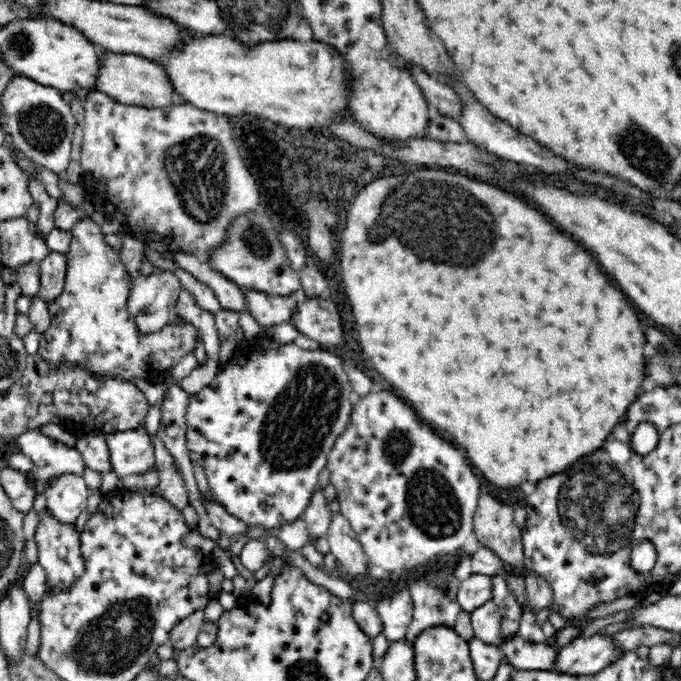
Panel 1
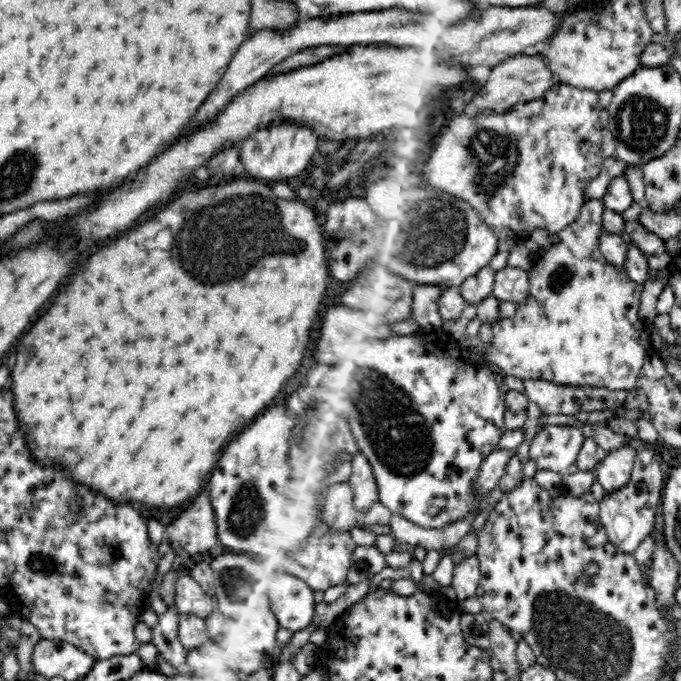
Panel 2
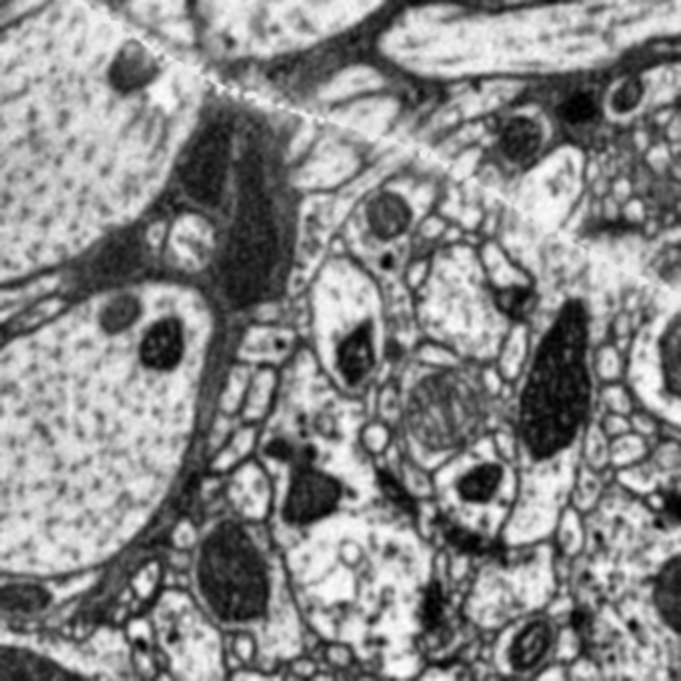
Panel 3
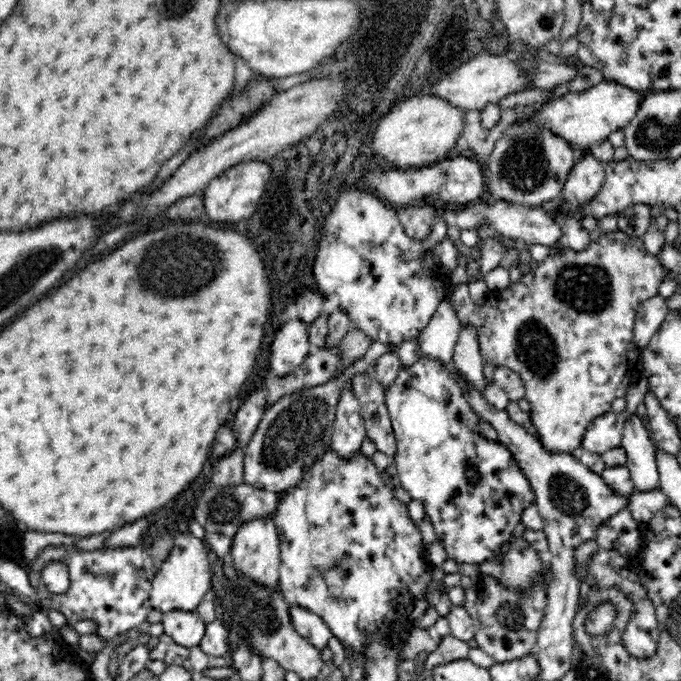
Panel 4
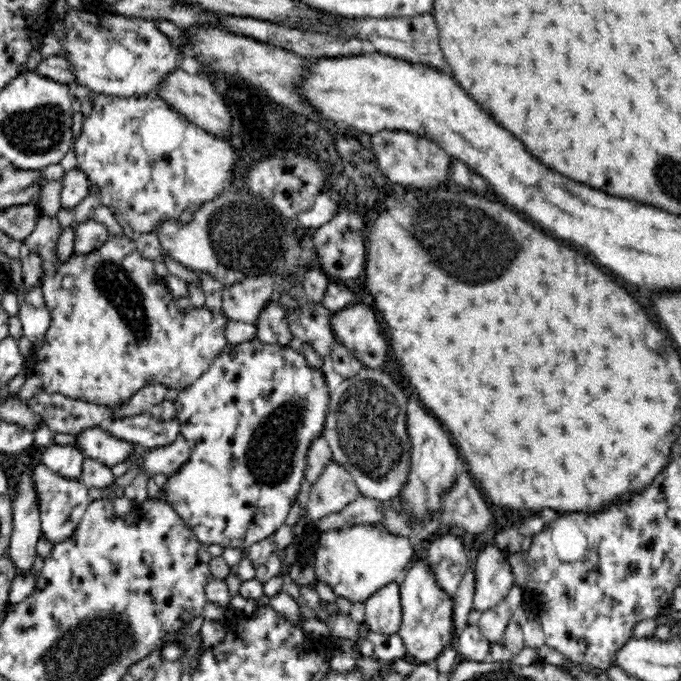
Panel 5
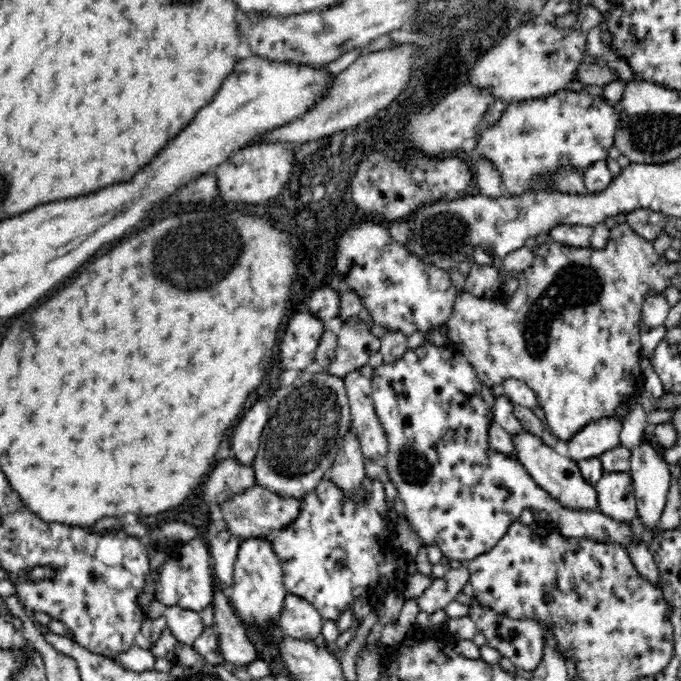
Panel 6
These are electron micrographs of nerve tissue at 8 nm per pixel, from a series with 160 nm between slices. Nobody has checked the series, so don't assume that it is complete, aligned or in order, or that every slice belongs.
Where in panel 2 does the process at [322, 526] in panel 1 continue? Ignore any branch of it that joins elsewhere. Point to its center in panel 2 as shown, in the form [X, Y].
[366, 493]

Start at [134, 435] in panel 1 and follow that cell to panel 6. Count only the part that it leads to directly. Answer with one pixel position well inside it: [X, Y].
[601, 435]

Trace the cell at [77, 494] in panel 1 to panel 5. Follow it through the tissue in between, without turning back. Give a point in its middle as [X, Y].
[65, 461]

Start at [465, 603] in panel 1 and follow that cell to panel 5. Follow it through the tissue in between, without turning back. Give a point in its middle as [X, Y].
[493, 579]

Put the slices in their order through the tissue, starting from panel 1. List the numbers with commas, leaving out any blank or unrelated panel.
1, 2, 5, 6, 4, 3

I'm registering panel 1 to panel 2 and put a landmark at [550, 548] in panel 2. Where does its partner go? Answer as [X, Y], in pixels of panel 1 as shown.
[132, 554]

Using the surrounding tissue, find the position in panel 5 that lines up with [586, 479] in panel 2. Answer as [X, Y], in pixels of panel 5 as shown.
[96, 485]

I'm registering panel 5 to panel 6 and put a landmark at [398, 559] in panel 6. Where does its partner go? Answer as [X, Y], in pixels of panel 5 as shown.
[282, 559]

